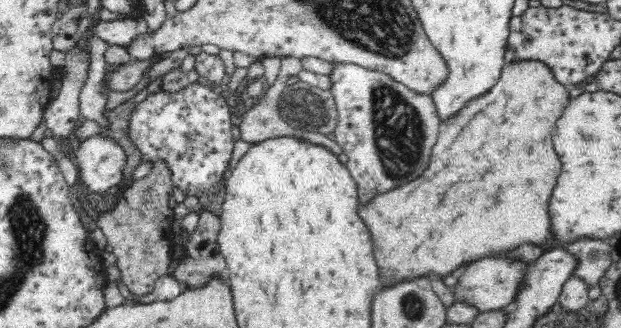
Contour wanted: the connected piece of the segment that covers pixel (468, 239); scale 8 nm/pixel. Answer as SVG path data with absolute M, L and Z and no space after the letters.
M519 62L511 64L511 66L504 66L496 83L487 89L487 92L464 102L454 113L442 118L437 142L428 158L429 164L416 179L408 180L403 184L387 189L385 192L377 193L377 196L373 196L371 200L367 200L365 204L359 206L358 215L369 230L371 246L373 246L375 260L377 260L377 272L379 272L379 280L381 280L377 294L385 288L393 288L393 286L403 284L403 282L413 282L417 278L437 278L438 281L443 282L451 276L459 276L465 269L479 263L479 260L504 257L504 255L511 254L523 246L541 248L545 252L564 247L565 243L558 238L558 233L554 230L549 200L553 196L553 190L557 186L557 178L561 174L561 164L559 164L557 156L553 154L553 146L551 146L551 130L555 128L555 122L559 120L559 116L563 114L571 100L568 89L555 82L548 68L539 62Z

